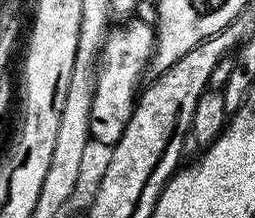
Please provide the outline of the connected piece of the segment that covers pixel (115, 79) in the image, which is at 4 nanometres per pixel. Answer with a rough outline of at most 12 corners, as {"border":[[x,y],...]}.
{"border":[[154,27],[109,30],[96,61],[89,136],[122,137]]}

